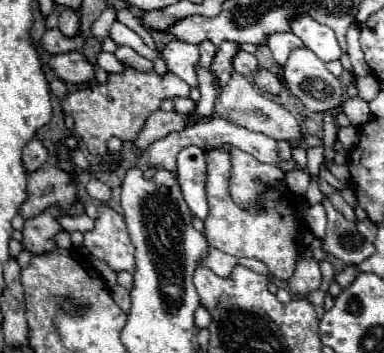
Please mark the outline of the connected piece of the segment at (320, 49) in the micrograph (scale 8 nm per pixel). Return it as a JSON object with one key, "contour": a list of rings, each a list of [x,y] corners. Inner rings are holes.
{"contour":[[[310,16],[296,18],[292,22],[292,34],[296,34],[304,42],[304,46],[310,48],[322,62],[334,62],[342,56],[342,48],[336,40],[336,34]]]}

